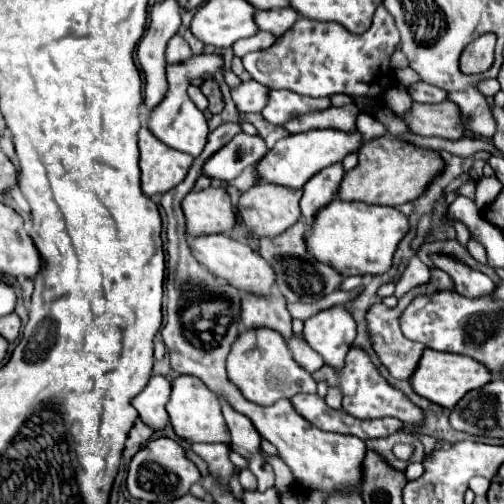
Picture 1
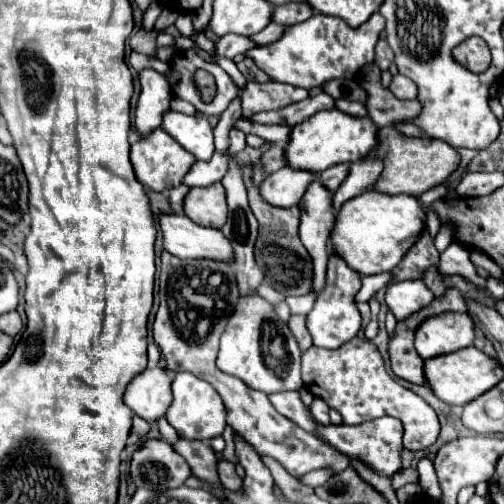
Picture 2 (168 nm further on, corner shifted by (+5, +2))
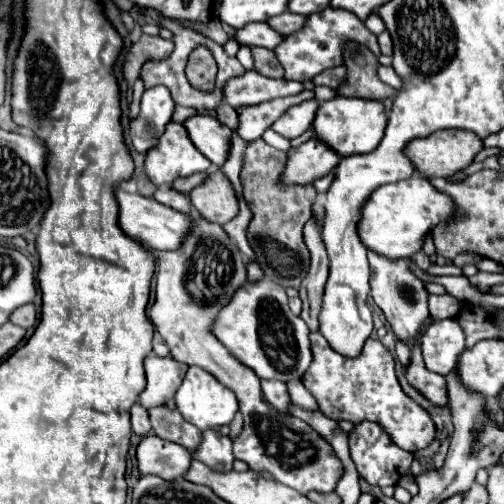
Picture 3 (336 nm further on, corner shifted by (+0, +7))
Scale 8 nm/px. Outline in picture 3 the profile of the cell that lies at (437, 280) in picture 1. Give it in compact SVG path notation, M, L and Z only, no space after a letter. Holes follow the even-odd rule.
M416 342L416 348L412 348L412 362L406 368L406 380L412 388L416 388L424 398L428 398L436 406L446 406L448 396L444 388L444 376L430 372L424 366L422 354L420 354L420 342Z

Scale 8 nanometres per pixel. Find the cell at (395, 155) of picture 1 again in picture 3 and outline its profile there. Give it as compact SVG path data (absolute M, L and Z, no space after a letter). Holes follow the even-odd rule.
M438 130L434 134L430 134L428 138L416 138L412 140L412 144L408 144L406 152L410 156L410 160L416 164L418 172L424 178L434 178L434 176L442 176L448 178L464 168L468 168L474 160L474 156L484 148L482 138L478 138L474 132L470 130Z

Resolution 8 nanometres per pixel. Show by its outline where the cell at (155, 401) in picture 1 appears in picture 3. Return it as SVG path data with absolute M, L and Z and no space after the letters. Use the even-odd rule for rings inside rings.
M150 354L144 360L146 366L146 388L140 394L140 404L144 408L166 404L180 388L188 366L176 362L174 358L160 358Z

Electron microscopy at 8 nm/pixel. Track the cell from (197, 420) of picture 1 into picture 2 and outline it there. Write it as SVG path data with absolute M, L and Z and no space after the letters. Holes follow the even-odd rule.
M175 373L173 377L173 401L165 413L171 427L179 433L183 439L197 439L197 441L209 441L213 437L219 437L227 423L225 423L225 405L219 397L219 393L203 379L191 375L191 373Z

